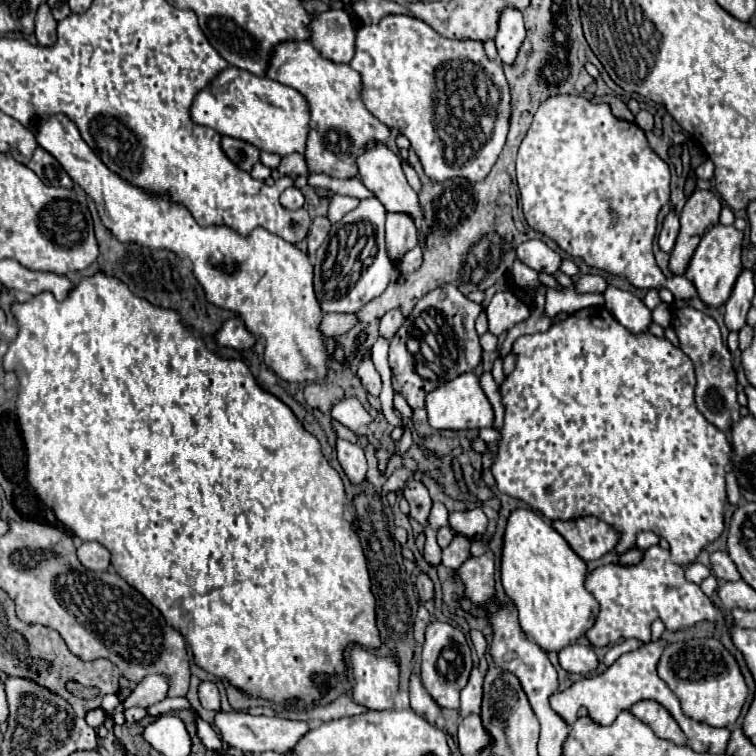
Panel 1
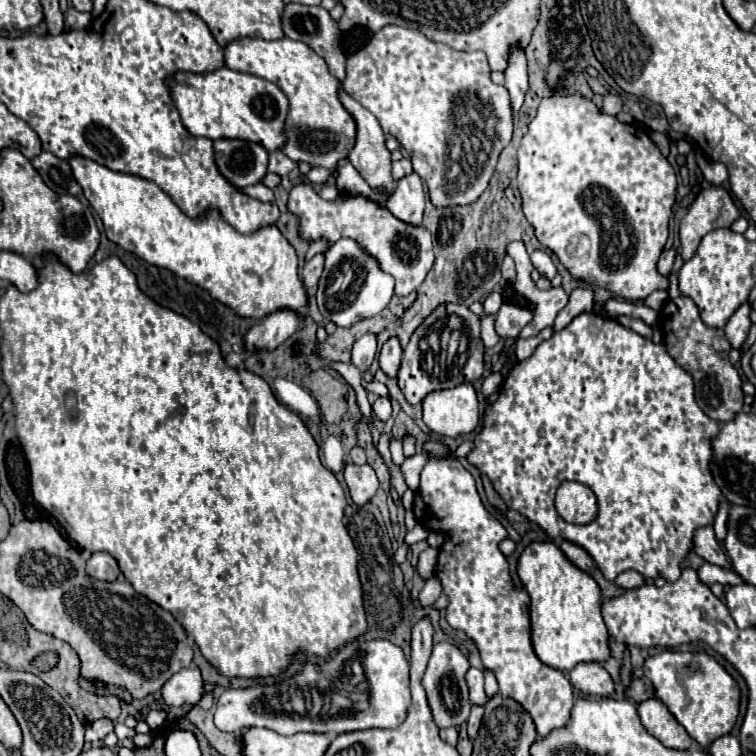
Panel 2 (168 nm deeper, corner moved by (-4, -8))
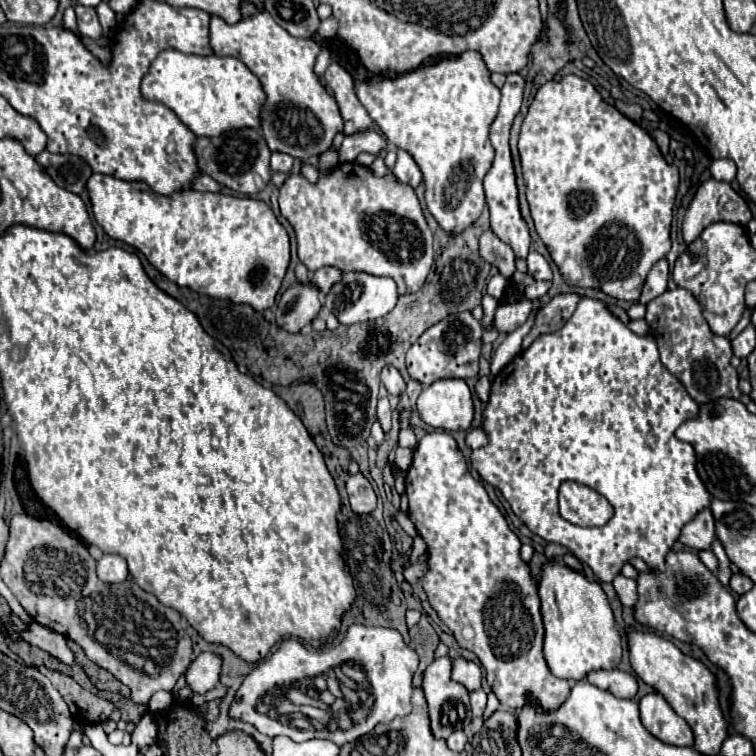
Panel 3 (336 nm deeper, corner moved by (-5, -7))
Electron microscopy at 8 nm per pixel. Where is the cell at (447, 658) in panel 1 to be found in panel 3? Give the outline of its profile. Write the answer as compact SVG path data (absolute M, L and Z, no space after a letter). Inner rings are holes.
M442 656L436 658L424 672L424 694L428 700L428 712L430 712L430 722L432 722L432 732L436 738L446 740L452 732L462 730L464 726L470 724L470 700L468 700L468 690L460 684L454 682L450 678L450 670L452 670L452 658L450 656Z

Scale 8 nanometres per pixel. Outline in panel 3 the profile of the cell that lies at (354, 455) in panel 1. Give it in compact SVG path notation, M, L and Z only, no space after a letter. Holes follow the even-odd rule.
M358 472L348 476L346 480L346 490L348 490L348 498L350 498L350 506L356 514L370 514L376 508L376 494L372 490L370 480Z

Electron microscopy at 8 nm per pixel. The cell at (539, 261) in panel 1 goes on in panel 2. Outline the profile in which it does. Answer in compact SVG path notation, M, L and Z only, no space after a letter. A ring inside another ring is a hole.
M533 251L533 253L531 253L531 263L533 263L533 267L535 267L543 277L547 277L547 279L553 279L555 273L557 273L551 257L549 257L545 251Z

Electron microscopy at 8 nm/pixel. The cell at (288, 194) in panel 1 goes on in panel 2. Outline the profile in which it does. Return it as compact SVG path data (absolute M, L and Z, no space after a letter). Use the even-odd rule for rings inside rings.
M297 183L289 191L287 209L299 217L299 235L305 241L319 241L327 239L327 247L331 247L337 239L347 237L353 239L367 255L371 255L381 271L395 277L395 295L403 297L415 291L423 279L427 277L429 269L433 267L433 245L431 245L431 233L423 225L411 225L391 215L387 207L381 207L379 203L373 203L371 199L363 195L351 195L351 193L339 193L334 201L321 199L311 183Z

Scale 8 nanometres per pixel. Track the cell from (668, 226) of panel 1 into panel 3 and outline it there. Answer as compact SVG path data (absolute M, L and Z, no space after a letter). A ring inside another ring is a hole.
M662 258L662 260L658 260L652 266L652 270L650 270L650 274L646 278L646 284L642 288L642 296L640 296L638 302L640 304L648 304L650 300L662 296L666 292L666 288L668 288L668 260Z

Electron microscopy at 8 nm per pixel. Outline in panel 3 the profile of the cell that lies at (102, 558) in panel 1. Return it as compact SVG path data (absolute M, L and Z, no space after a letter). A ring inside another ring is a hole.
M104 554L98 560L98 578L102 582L108 584L116 584L116 582L124 582L128 578L128 568L126 568L126 560L118 554Z

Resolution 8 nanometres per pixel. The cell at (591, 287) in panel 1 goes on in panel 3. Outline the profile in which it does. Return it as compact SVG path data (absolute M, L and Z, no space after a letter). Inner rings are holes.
M558 294L552 300L548 300L546 304L542 304L542 308L538 310L534 328L522 342L522 350L526 350L538 336L560 330L570 320L570 316L576 310L580 300L582 300L582 296L578 296L578 294Z

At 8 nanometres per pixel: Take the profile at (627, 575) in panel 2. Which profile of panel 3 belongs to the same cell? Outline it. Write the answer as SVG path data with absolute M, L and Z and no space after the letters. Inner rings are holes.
M618 574L618 576L614 578L612 584L614 584L614 590L616 590L616 594L618 594L622 606L632 608L632 606L636 604L636 598L638 598L638 592L636 592L636 580L630 580L630 578Z

